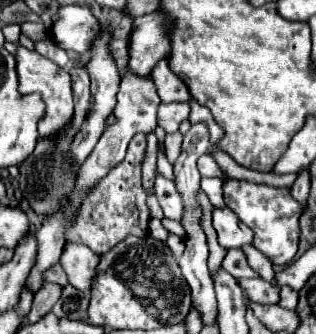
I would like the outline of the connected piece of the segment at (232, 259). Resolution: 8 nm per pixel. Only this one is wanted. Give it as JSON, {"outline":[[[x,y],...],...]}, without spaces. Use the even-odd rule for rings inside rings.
{"outline":[[[230,249],[228,255],[222,261],[222,267],[234,275],[236,279],[246,279],[246,277],[256,277],[256,273],[250,269],[244,253],[240,249]]]}

